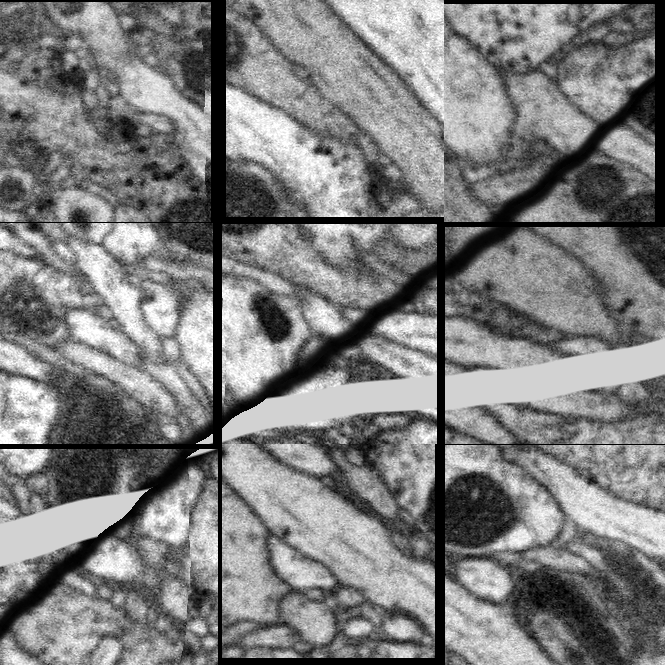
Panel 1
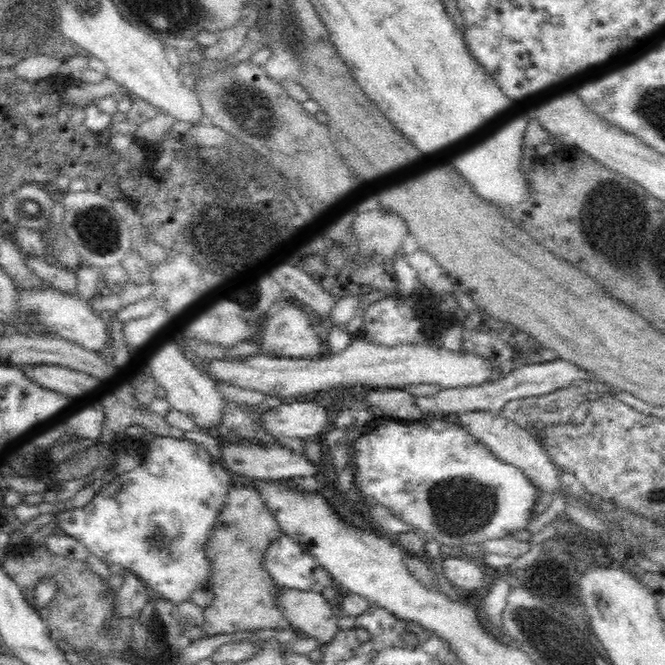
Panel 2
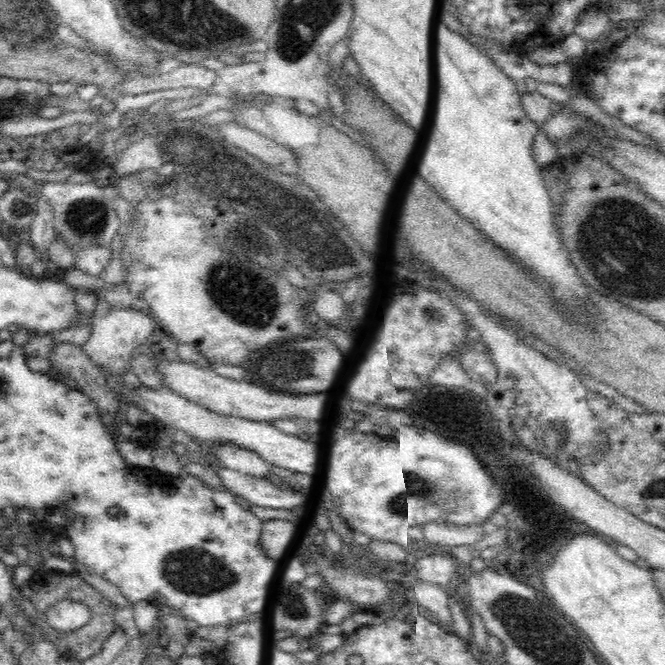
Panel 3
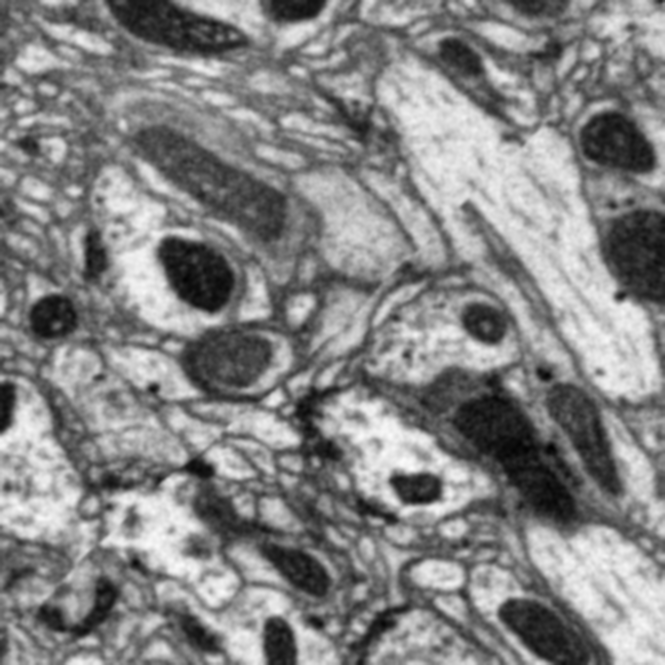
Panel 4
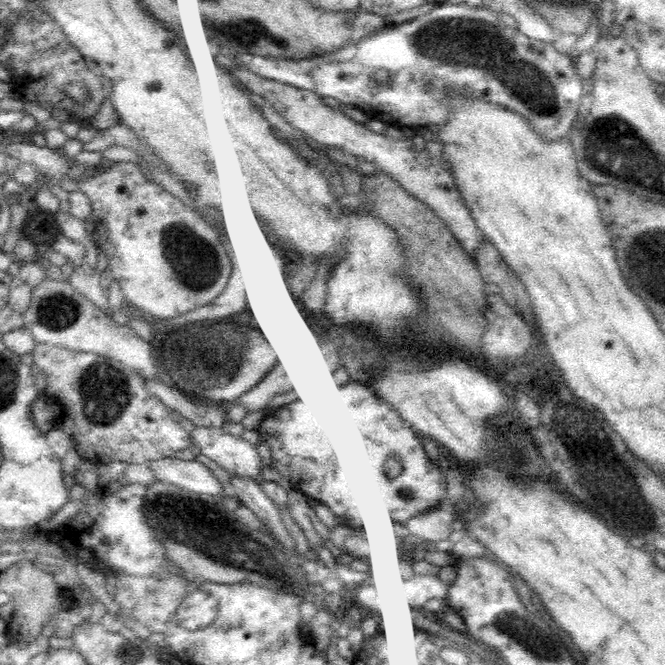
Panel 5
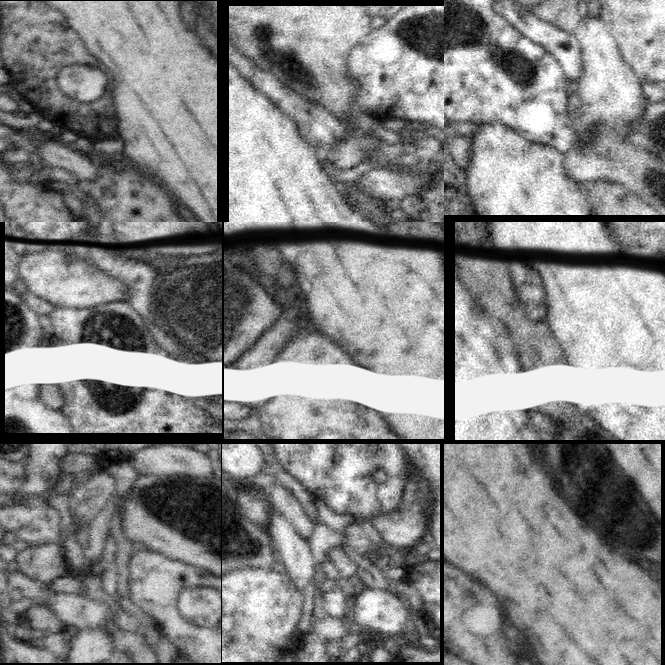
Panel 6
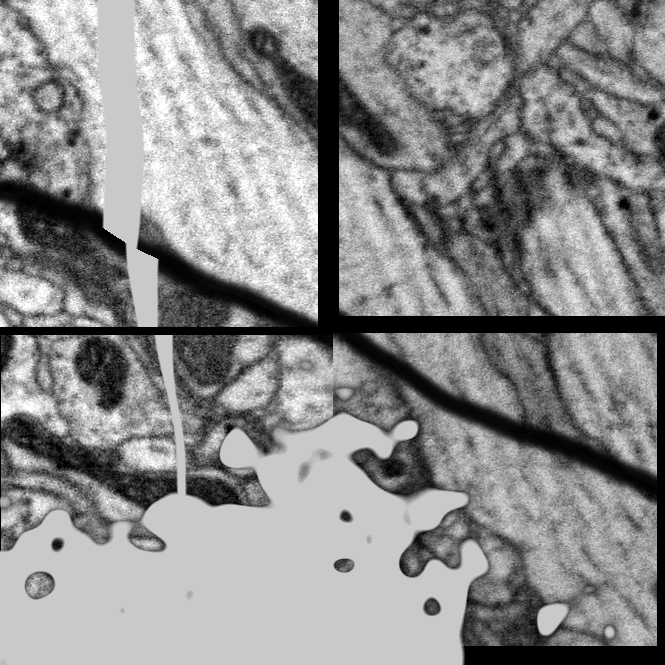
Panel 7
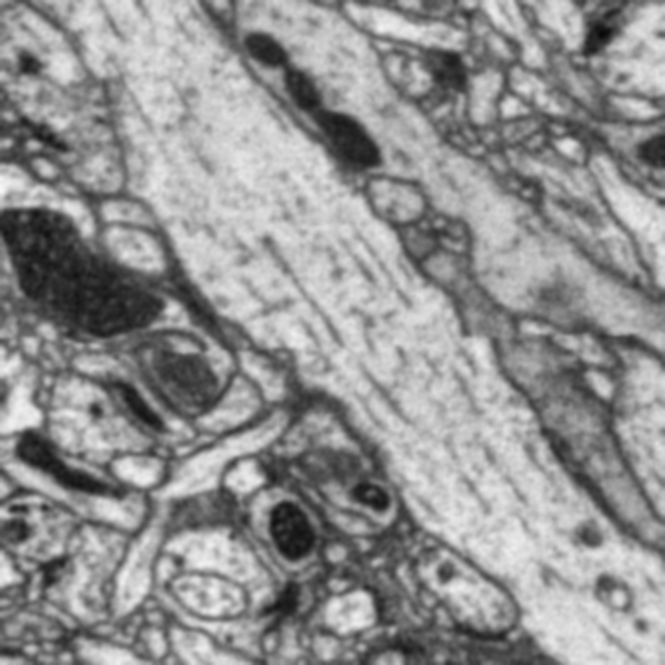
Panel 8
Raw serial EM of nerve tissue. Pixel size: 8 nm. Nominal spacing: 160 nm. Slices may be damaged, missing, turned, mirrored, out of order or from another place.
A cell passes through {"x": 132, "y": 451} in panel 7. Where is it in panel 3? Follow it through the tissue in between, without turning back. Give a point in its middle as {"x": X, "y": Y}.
{"x": 257, "y": 491}

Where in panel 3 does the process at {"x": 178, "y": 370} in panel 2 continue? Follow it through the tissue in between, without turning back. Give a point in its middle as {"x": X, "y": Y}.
{"x": 234, "y": 458}

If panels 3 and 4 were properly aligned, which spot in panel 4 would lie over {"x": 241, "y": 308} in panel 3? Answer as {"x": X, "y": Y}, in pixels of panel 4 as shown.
{"x": 212, "y": 305}

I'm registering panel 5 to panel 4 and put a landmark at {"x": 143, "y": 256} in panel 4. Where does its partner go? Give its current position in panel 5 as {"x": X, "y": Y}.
{"x": 148, "y": 247}

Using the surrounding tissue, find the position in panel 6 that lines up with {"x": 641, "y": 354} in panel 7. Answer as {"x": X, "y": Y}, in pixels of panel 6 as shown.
{"x": 653, "y": 315}

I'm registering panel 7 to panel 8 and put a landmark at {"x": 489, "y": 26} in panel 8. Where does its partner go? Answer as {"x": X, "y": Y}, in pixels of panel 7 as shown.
{"x": 524, "y": 15}

